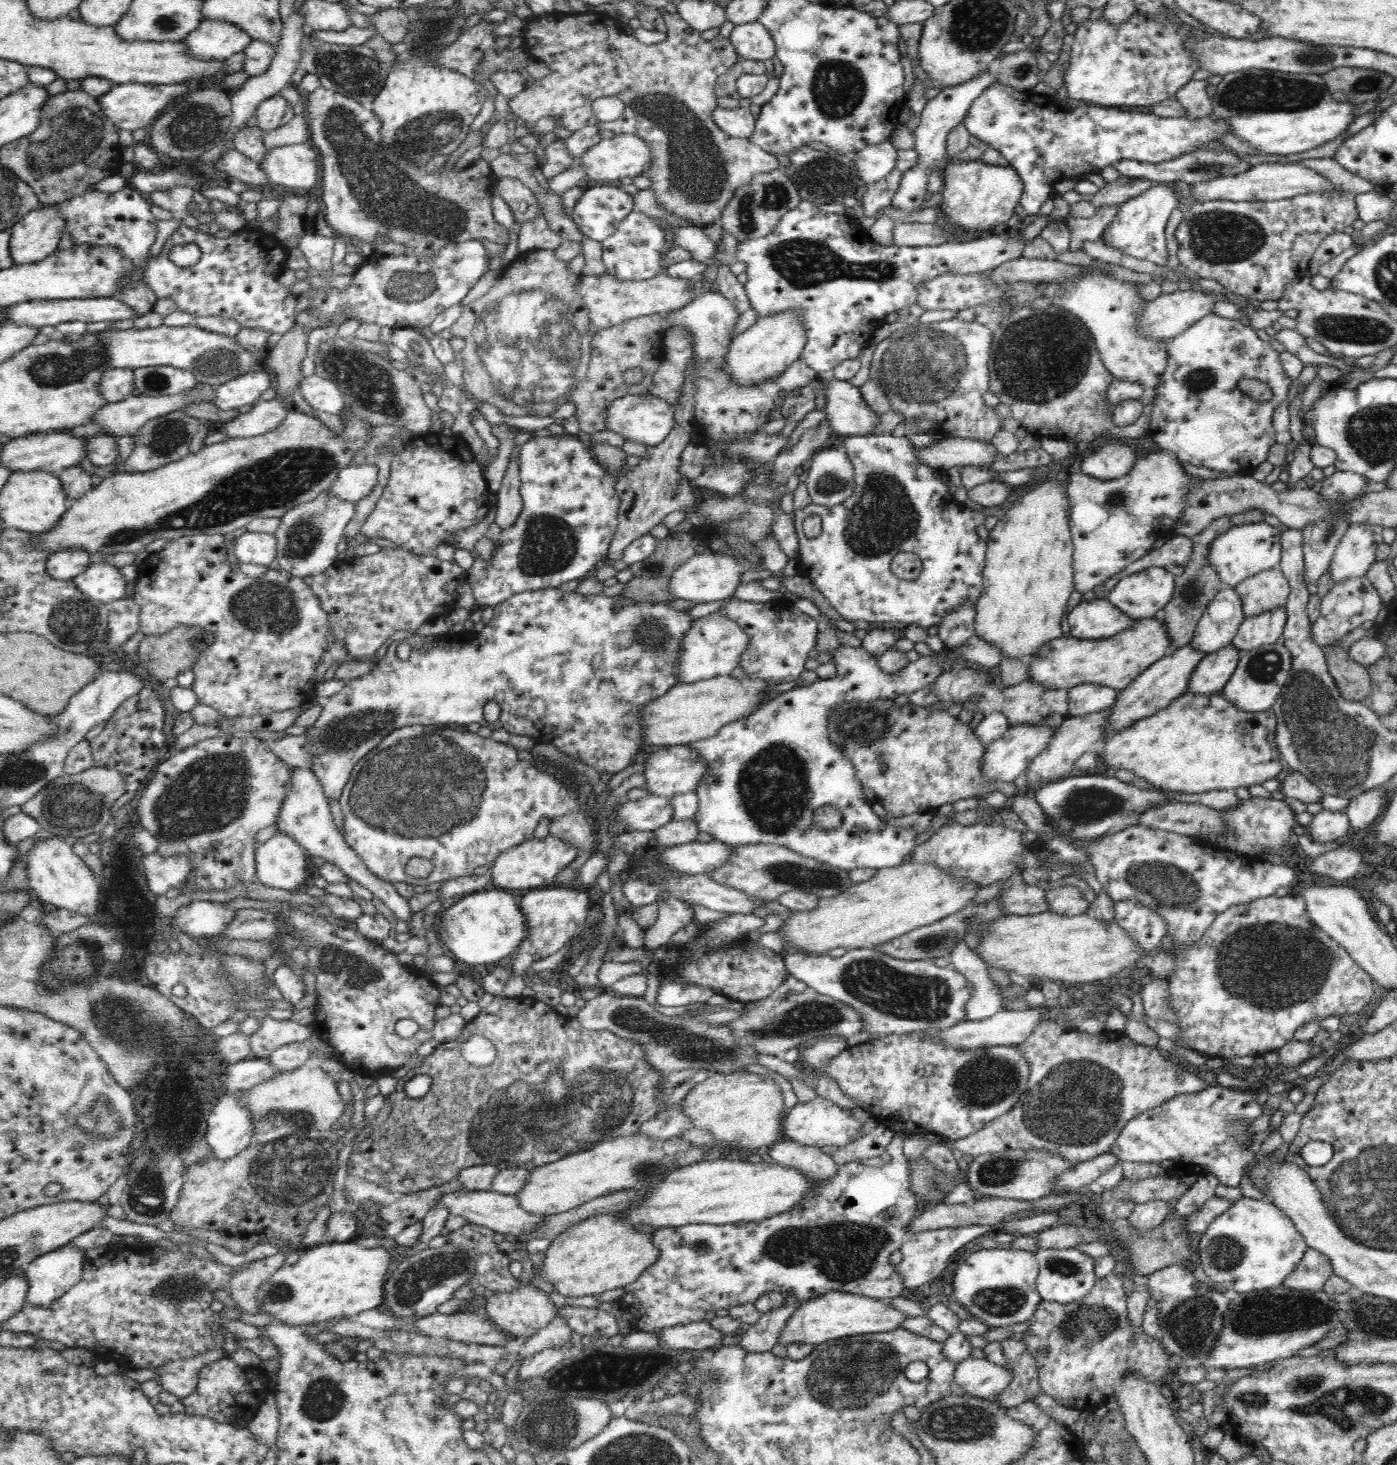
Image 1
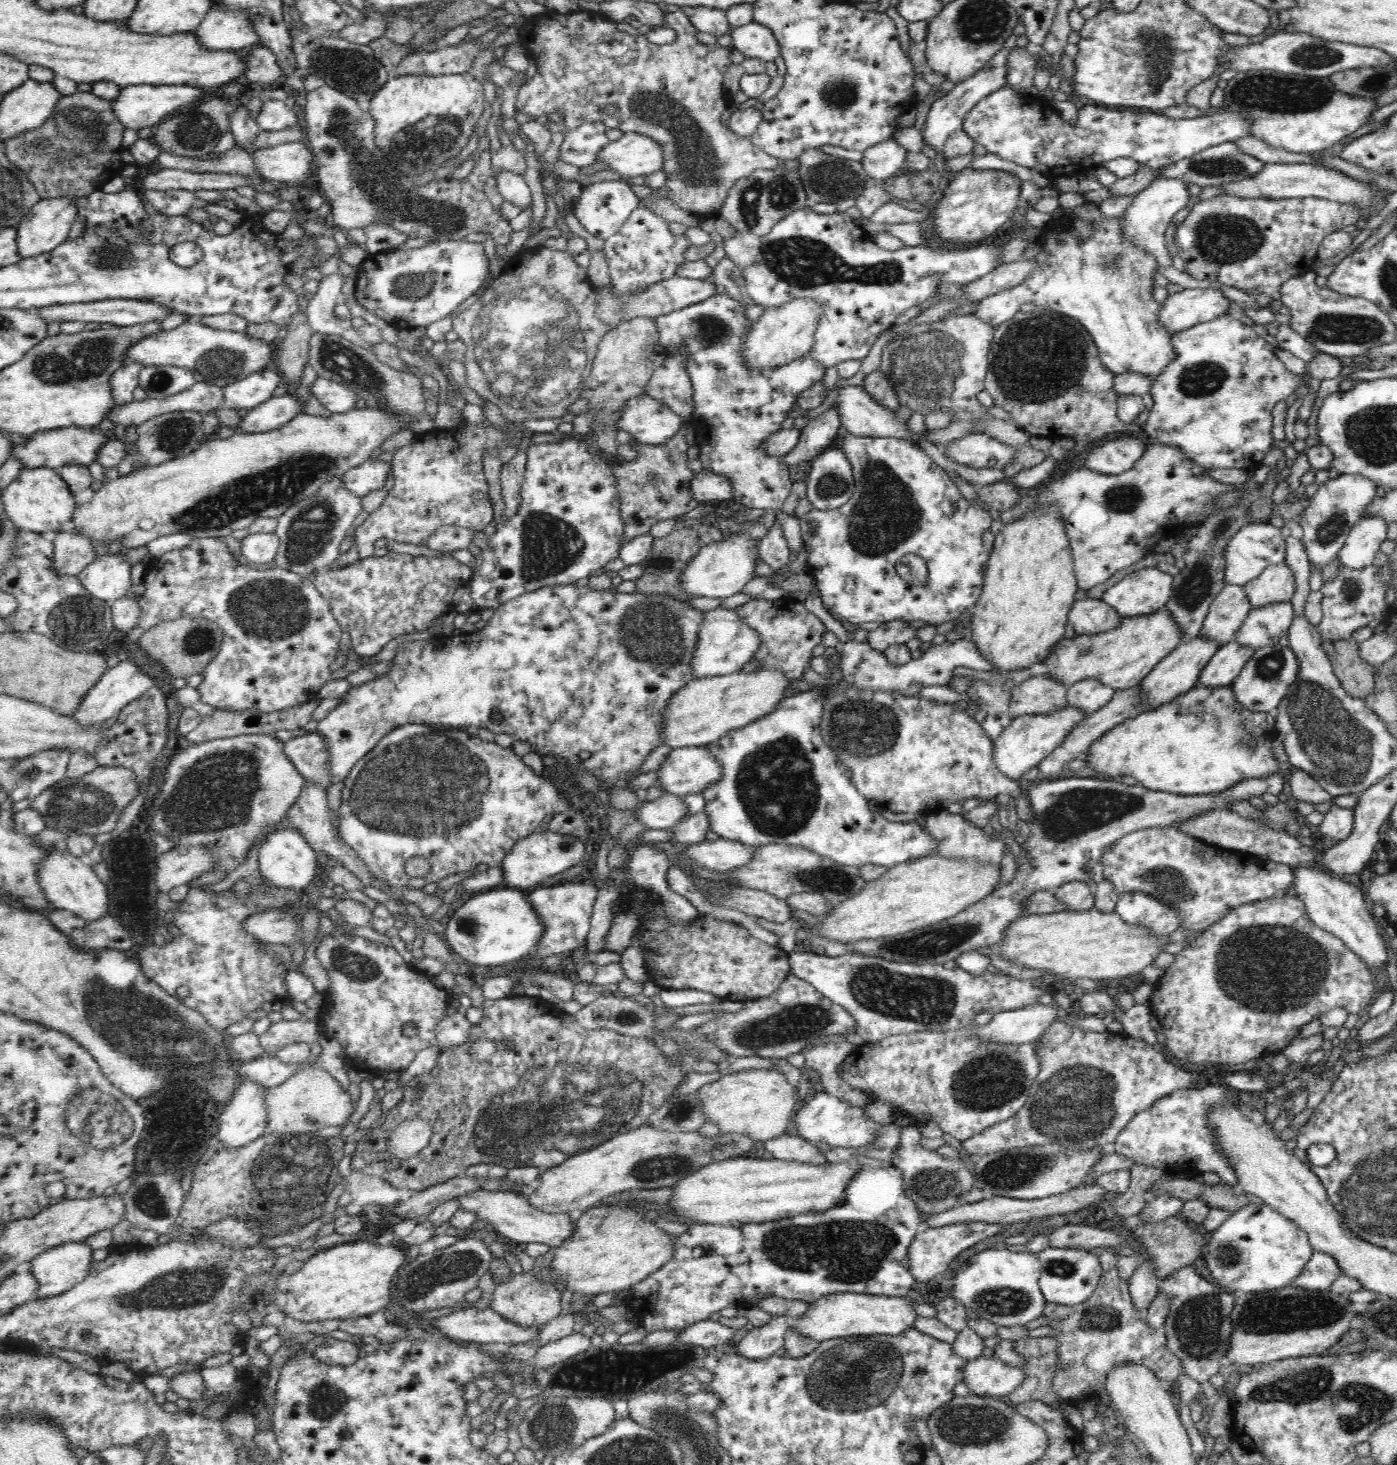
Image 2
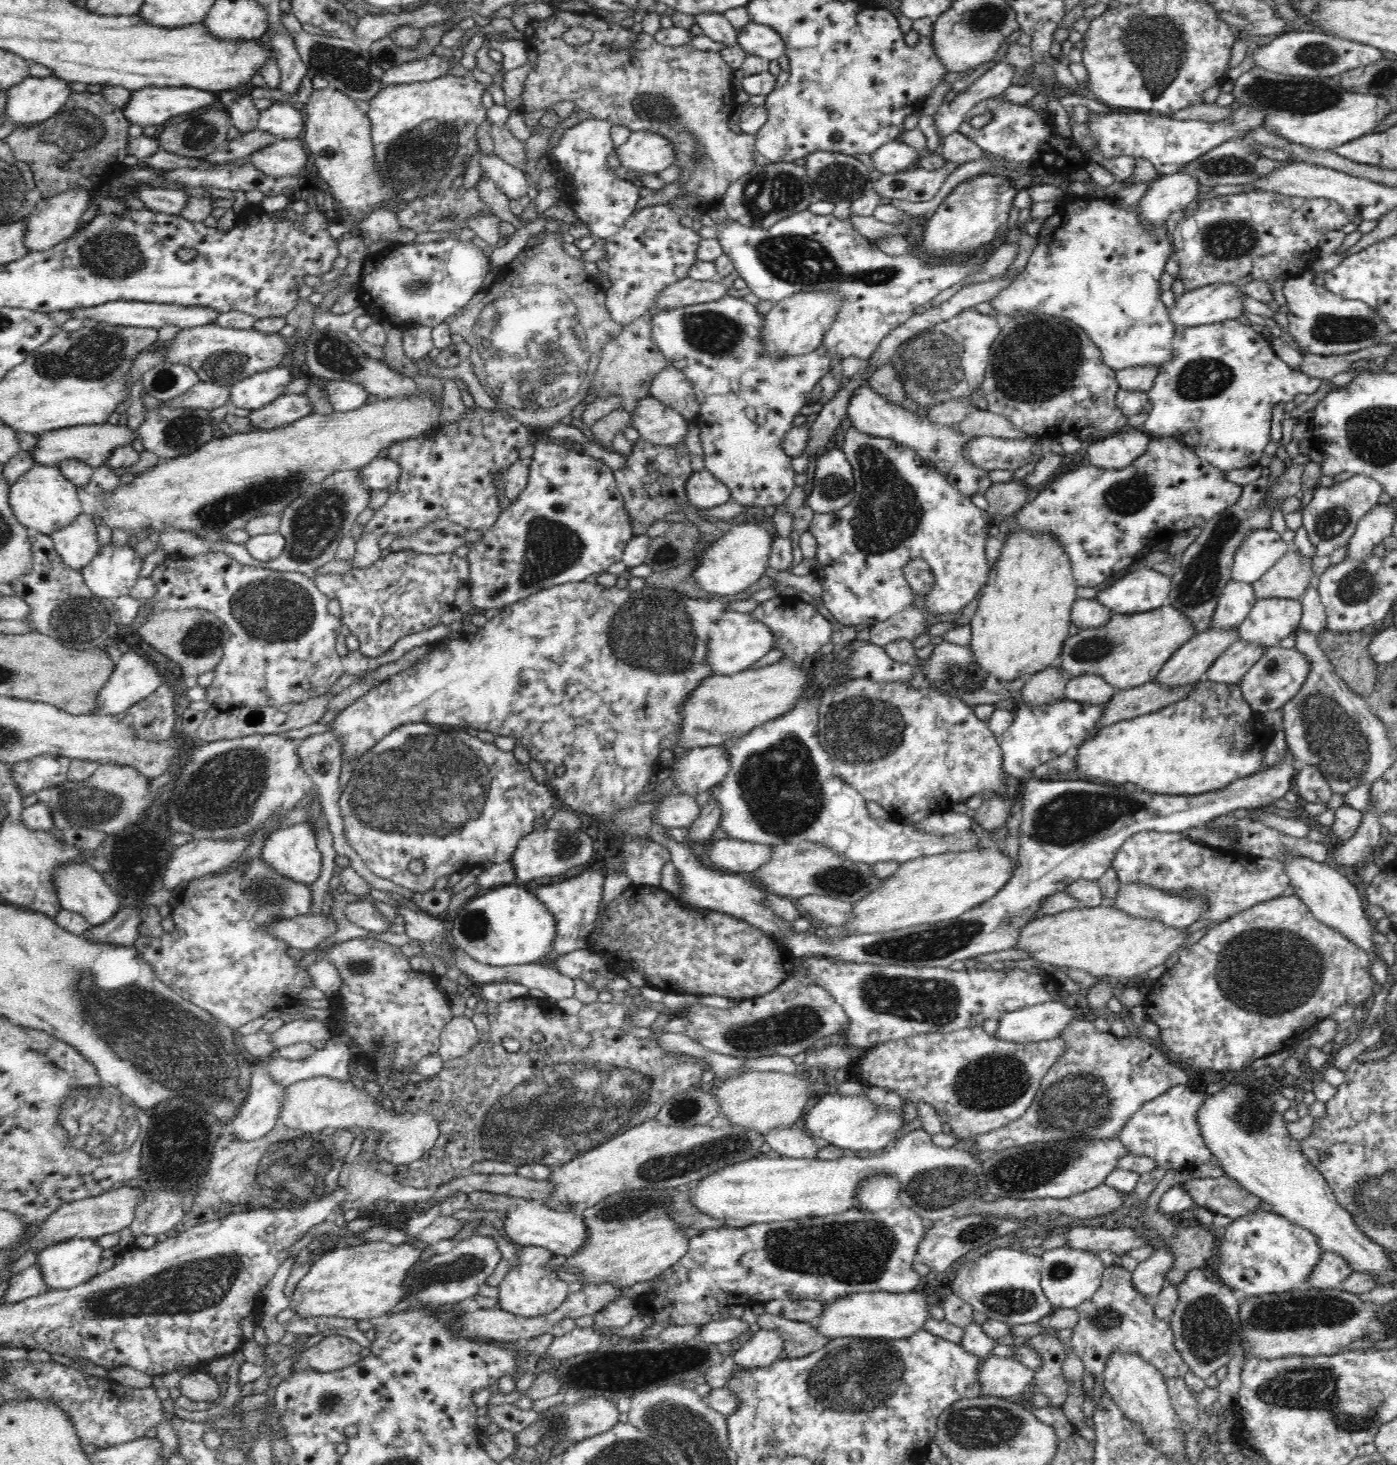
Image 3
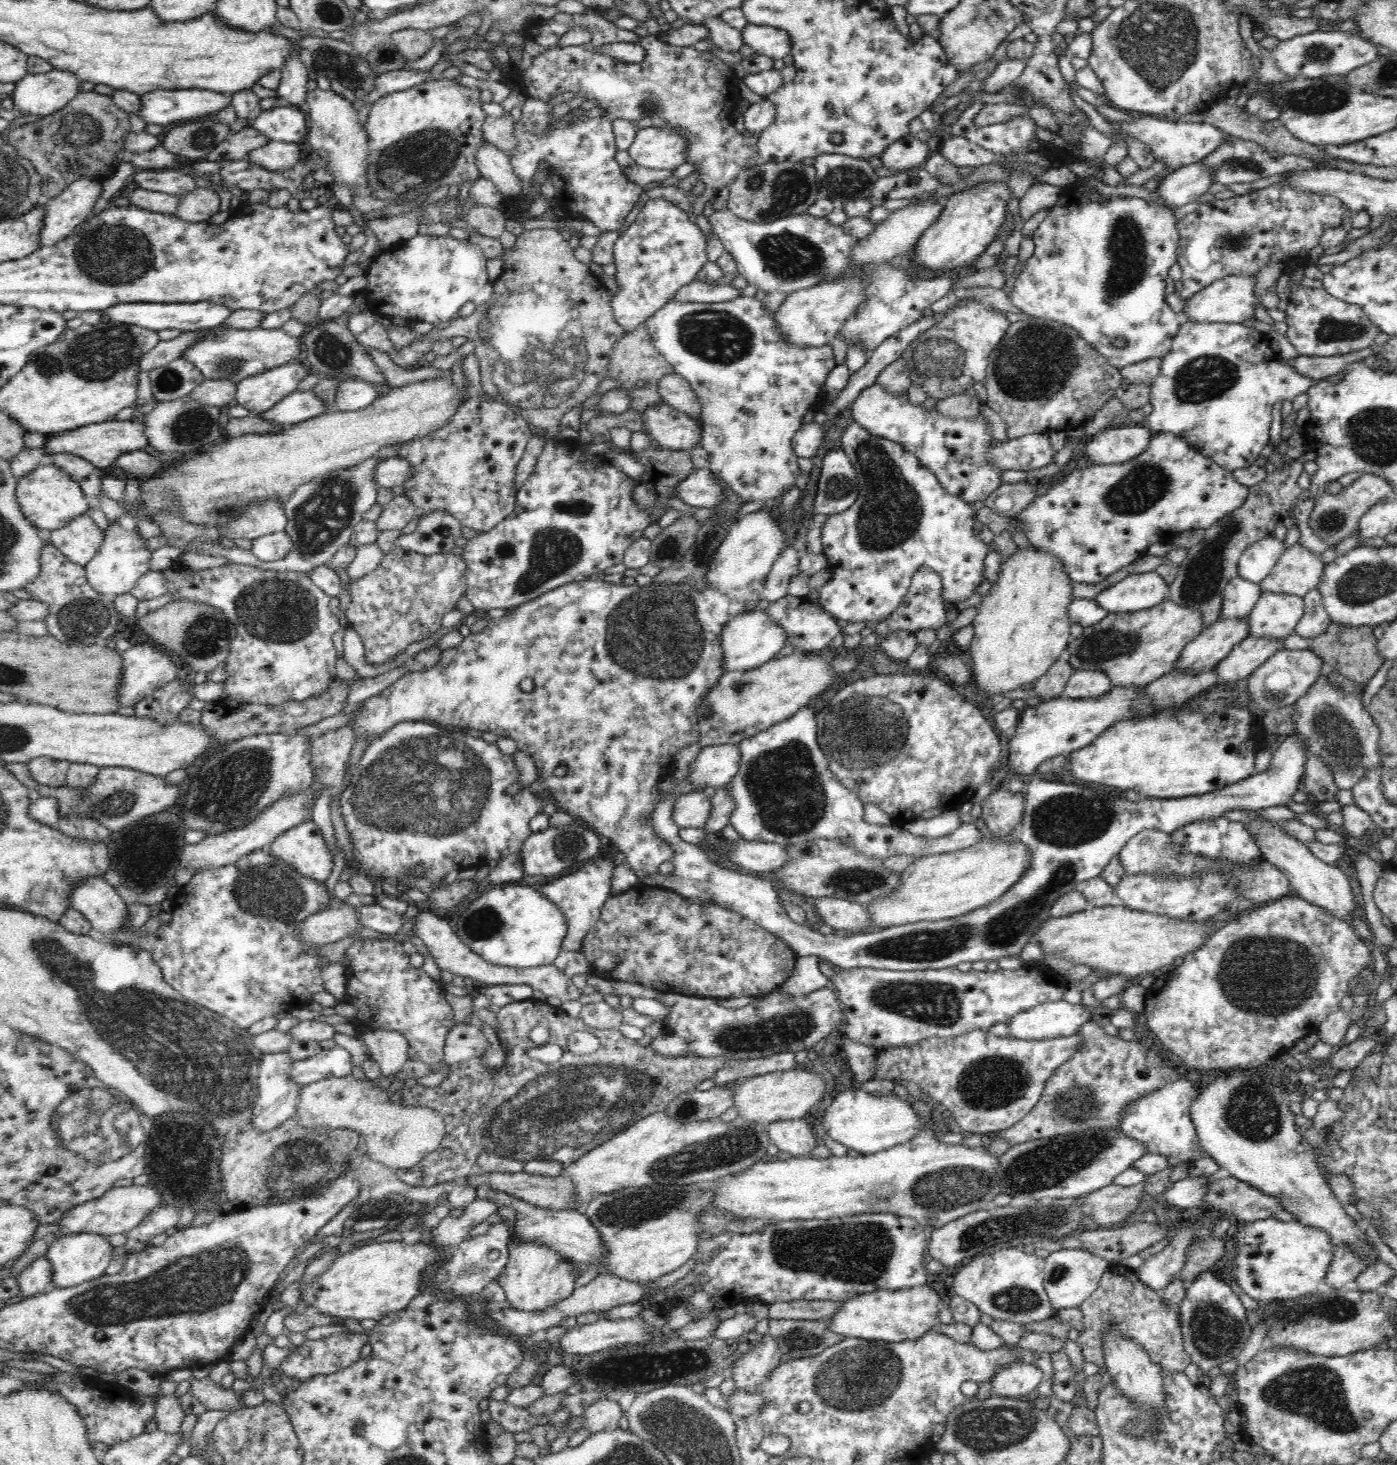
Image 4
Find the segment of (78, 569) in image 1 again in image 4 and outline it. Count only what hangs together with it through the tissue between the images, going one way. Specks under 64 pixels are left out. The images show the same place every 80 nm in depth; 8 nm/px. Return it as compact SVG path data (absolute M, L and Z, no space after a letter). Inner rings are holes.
M88 512L77 516L58 530L46 533L50 542L66 557L80 566L86 566L104 540L102 531Z

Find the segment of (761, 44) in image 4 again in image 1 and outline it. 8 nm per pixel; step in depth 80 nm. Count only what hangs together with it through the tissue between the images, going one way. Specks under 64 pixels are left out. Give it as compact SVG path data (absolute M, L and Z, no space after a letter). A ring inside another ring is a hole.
M760 21L736 25L729 39L742 60L768 60L777 49L768 29Z

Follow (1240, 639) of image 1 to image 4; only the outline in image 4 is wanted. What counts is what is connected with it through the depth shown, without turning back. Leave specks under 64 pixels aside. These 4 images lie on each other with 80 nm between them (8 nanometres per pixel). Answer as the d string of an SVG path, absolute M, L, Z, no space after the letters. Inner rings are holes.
M1262 592L1255 608L1247 616L1248 637L1286 638L1295 632L1297 624L1304 619L1306 597L1282 592Z

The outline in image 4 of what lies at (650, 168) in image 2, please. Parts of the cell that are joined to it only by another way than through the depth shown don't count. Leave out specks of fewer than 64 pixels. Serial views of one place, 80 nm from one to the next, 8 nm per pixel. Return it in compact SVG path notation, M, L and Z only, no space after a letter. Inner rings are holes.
M649 127L638 130L627 151L638 166L652 170L670 170L687 162L688 145L685 136L674 129Z

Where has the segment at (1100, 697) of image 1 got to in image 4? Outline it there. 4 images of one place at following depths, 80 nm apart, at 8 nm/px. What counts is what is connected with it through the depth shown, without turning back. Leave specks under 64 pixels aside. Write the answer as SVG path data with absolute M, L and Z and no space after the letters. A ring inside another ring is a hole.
M1076 670L1068 679L1061 696L1068 698L1100 698L1112 688L1109 676L1101 670Z

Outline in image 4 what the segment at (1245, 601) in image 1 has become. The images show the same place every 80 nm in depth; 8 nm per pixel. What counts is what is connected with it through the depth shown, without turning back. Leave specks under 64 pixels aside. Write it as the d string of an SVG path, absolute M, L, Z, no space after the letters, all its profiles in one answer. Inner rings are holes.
M1303 544L1288 546L1277 560L1274 568L1258 586L1261 592L1282 592L1308 597L1315 594L1322 578L1325 564L1321 554L1314 554Z

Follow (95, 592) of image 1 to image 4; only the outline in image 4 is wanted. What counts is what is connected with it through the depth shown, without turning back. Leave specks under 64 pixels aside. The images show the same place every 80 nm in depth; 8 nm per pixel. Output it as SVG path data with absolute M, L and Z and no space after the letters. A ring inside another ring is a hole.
M115 520L105 532L100 548L85 566L85 575L96 592L113 597L131 592L138 579L149 571L152 551L144 544L146 539L140 536L137 528L126 530Z

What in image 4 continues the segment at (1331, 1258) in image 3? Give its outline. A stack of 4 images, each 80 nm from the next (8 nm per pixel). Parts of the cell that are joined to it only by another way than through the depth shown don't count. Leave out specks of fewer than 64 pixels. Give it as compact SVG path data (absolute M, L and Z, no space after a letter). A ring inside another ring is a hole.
M1340 1244L1340 1246L1336 1246L1333 1250L1333 1257L1332 1257L1332 1260L1330 1261L1330 1264L1328 1265L1328 1268L1327 1268L1327 1271L1326 1271L1326 1276L1324 1277L1324 1283L1326 1283L1327 1285L1330 1285L1332 1286L1334 1289L1343 1289L1345 1287L1349 1287L1353 1282L1354 1280L1356 1279L1356 1277L1368 1266L1370 1266L1369 1262L1367 1262L1367 1258L1365 1258L1364 1256L1364 1259L1366 1259L1366 1262L1363 1262L1363 1260L1361 1259L1361 1256L1356 1256L1355 1255L1355 1252L1349 1252L1349 1249L1347 1248L1347 1246L1345 1246L1345 1244Z

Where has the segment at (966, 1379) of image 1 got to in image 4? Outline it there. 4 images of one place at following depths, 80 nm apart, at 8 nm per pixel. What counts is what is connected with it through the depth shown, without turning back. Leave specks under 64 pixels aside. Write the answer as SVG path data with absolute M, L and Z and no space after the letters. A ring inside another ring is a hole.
M1010 1362L992 1377L992 1392L999 1397L1016 1399L1032 1392L1042 1380L1042 1371L1035 1365Z

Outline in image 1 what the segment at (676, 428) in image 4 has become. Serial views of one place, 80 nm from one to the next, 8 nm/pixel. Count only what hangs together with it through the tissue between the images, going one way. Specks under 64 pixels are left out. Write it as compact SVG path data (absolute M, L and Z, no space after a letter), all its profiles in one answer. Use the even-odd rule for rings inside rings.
M654 394L622 396L612 401L605 413L605 428L623 436L625 440L640 442L646 447L659 445L674 428L675 408L667 402L660 401Z

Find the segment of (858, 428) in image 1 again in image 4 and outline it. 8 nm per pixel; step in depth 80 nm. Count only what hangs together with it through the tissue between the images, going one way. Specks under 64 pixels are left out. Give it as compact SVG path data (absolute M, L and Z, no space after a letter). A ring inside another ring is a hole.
M874 384L864 388L857 400L852 404L852 416L870 434L900 443L908 452L914 454L920 465L928 468L940 481L940 485L952 495L959 496L968 503L976 500L985 501L991 492L994 492L1002 484L1002 469L992 465L988 457L989 444L992 438L992 424L978 419L971 418L946 418L936 411L936 406L931 410L925 409L922 405L913 406L905 396L894 396L886 392L882 385Z

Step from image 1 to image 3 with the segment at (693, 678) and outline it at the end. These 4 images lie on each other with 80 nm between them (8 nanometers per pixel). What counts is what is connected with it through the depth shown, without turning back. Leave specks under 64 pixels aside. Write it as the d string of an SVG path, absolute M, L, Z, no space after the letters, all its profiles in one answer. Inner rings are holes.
M726 610L722 612L717 623L708 629L708 648L705 654L705 664L710 667L714 675L734 674L750 669L752 664L760 660L773 648L773 634L761 622L754 620L749 613L740 614Z

